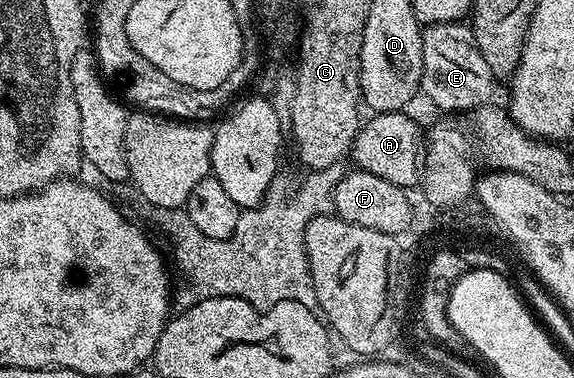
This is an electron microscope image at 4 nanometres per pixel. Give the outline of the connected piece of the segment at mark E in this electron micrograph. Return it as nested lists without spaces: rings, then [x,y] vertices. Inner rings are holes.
[[[466,23],[428,24],[422,34],[420,93],[435,105],[464,112],[484,107],[493,92],[495,77],[476,46],[475,32]]]

